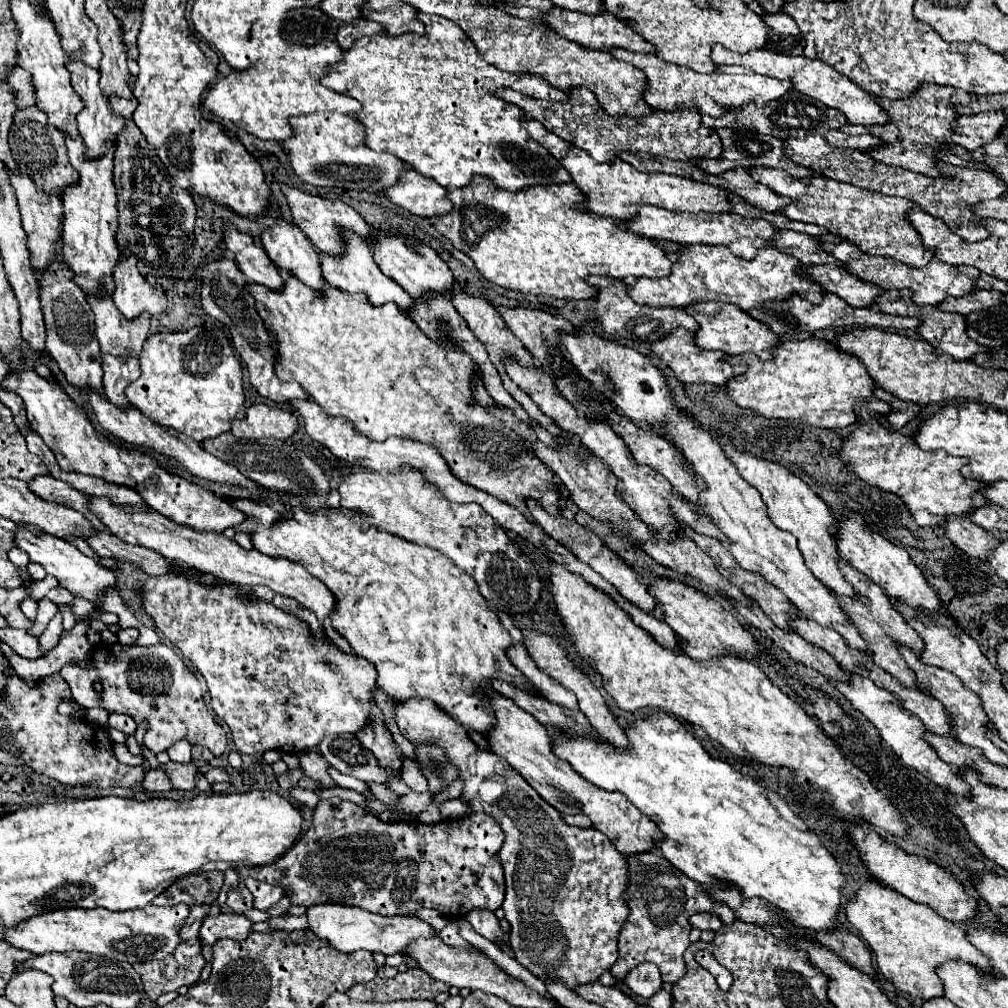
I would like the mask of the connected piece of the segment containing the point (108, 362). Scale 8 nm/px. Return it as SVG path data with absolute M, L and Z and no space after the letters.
M102 356L104 358L104 394L114 406L126 408L130 402L124 396L124 390L130 382L134 382L140 376L140 364L136 358L114 358L114 356Z

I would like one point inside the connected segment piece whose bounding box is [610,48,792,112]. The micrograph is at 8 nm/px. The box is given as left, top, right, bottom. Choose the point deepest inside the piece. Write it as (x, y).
(669, 86)

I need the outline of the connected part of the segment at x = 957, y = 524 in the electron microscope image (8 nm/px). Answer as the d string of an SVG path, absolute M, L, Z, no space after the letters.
M950 516L950 520L946 520L946 524L944 524L944 534L946 534L946 538L950 538L950 542L956 548L960 548L968 556L980 558L980 560L986 560L990 556L990 552L994 550L994 546L998 544L998 540L994 536L990 536L986 530L974 526L974 522L970 522L964 516Z

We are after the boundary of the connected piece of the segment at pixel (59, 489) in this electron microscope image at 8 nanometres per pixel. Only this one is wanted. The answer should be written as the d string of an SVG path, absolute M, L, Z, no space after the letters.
M36 476L30 484L28 484L30 492L34 492L38 498L48 500L48 502L58 502L64 504L76 512L88 514L88 496L84 496L84 492L72 488L70 484L52 478L52 476Z

